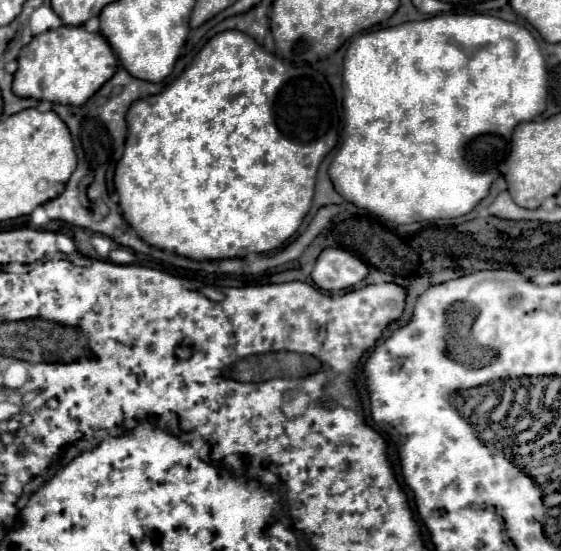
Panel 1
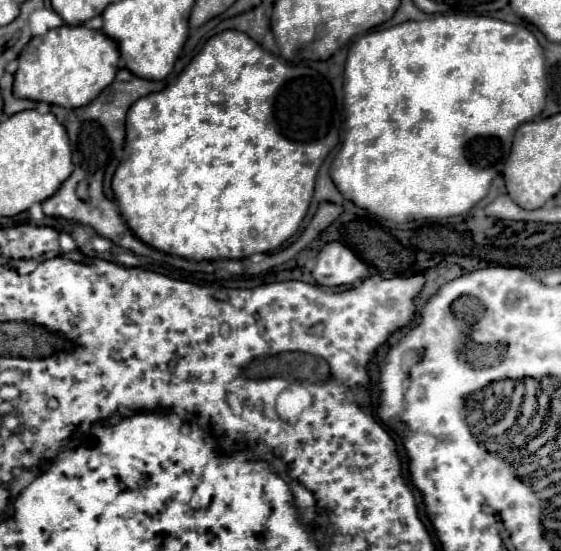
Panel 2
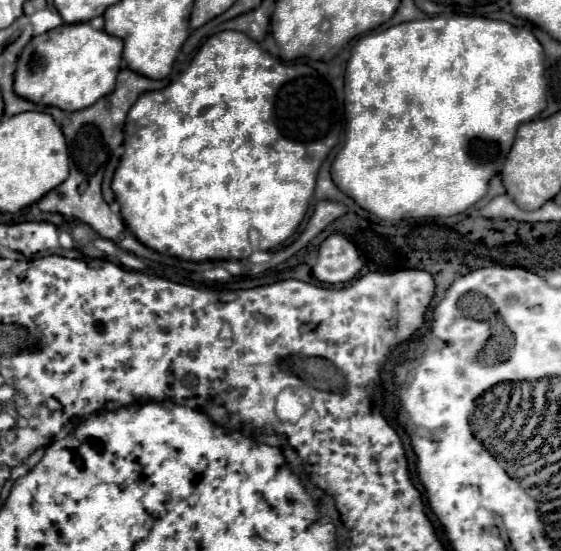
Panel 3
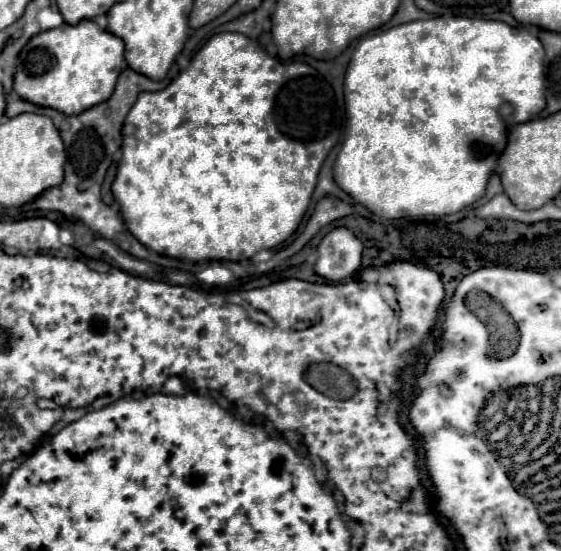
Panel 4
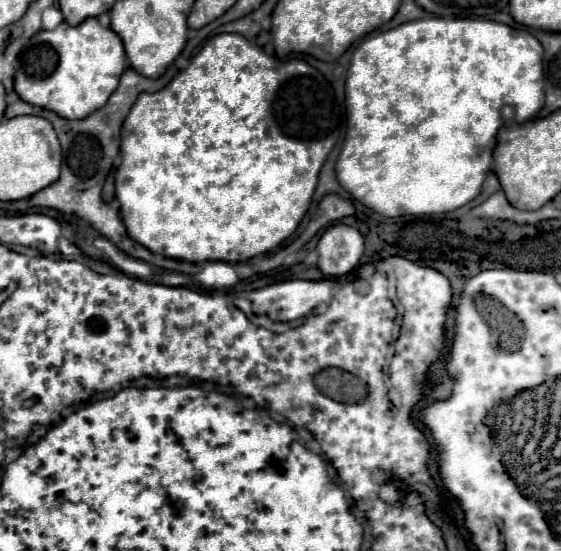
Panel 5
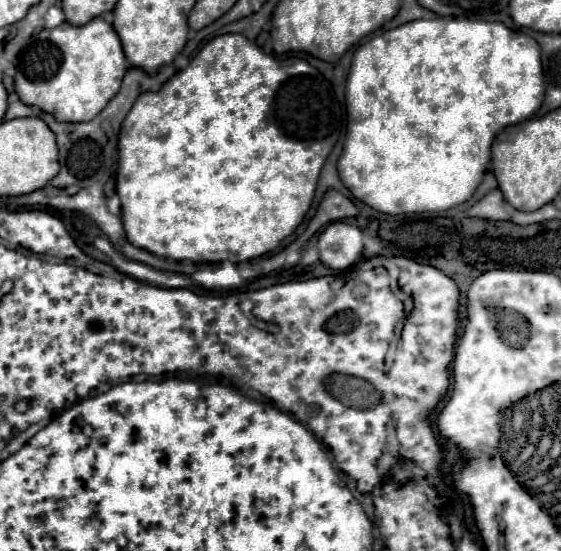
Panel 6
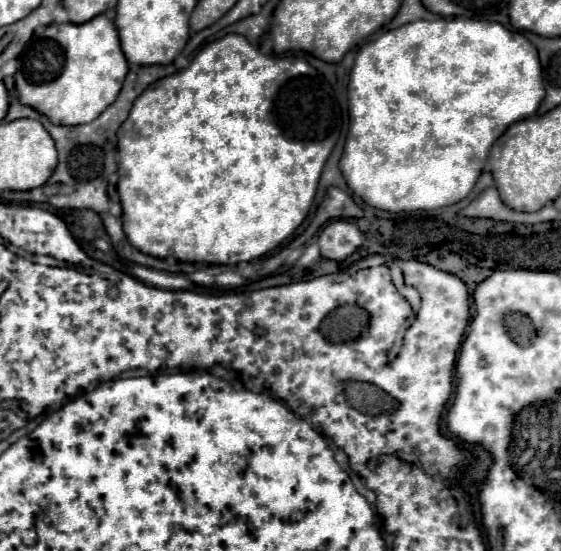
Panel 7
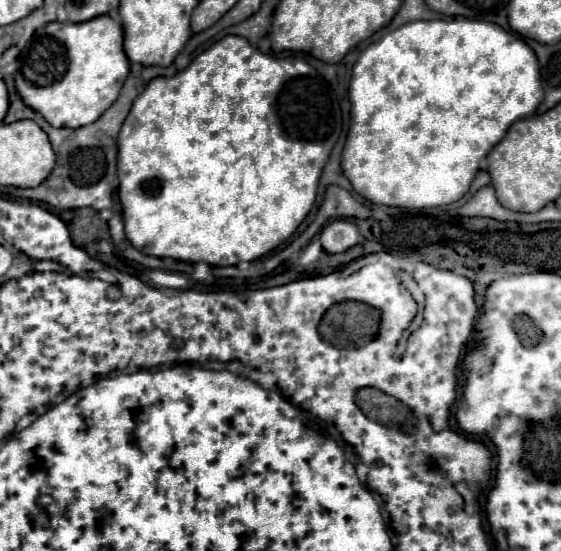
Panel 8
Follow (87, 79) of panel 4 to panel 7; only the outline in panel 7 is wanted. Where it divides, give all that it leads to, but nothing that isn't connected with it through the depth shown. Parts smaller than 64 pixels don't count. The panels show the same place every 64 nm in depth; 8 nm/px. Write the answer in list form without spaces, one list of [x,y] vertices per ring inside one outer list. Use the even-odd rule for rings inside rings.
[[[100,14],[84,24],[58,24],[36,30],[30,44],[20,54],[20,68],[14,74],[14,80],[22,104],[46,114],[52,124],[76,126],[92,122],[96,116],[100,116],[100,112],[104,112],[104,108],[108,108],[116,100],[126,74],[128,62],[120,48],[118,30],[112,20]]]

